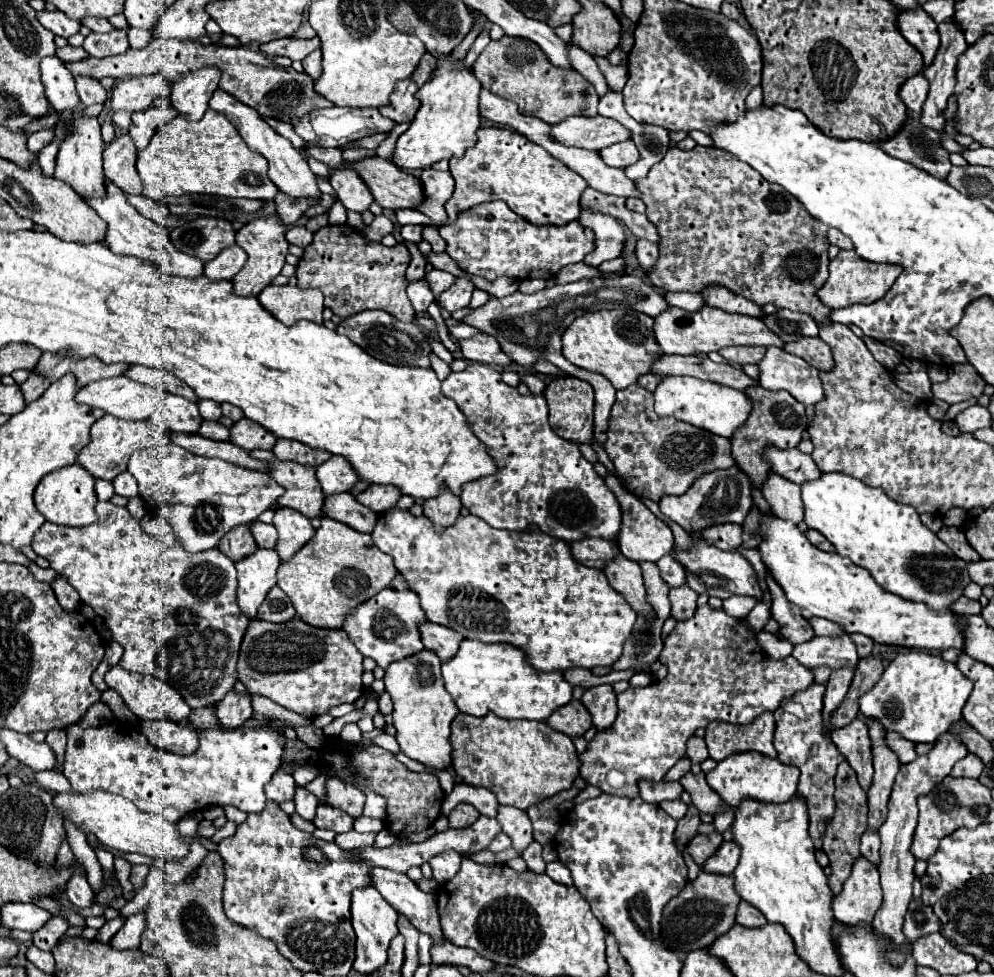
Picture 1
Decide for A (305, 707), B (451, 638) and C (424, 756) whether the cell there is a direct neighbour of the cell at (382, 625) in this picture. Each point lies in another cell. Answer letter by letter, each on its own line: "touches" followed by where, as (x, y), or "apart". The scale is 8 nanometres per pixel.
A: touches (353, 642)
B: touches (419, 632)
C: touches (404, 658)

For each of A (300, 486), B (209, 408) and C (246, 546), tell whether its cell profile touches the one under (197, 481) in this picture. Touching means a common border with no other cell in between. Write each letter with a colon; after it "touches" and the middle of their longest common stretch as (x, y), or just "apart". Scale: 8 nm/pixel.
A: touches (279, 485)
B: apart
C: touches (232, 530)

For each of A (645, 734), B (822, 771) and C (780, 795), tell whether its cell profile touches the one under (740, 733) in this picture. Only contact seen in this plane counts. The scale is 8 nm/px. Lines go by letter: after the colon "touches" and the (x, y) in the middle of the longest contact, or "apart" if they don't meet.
A: touches (738, 723)
B: touches (773, 735)
C: touches (746, 751)

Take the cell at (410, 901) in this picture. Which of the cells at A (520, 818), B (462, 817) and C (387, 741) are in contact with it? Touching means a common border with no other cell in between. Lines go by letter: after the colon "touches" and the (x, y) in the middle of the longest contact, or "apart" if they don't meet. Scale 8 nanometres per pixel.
A: apart
B: apart
C: apart

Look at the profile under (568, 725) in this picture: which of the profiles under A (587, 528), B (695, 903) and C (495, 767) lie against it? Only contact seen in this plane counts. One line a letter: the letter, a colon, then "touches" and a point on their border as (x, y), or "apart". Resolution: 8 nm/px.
A: apart
B: apart
C: touches (557, 730)

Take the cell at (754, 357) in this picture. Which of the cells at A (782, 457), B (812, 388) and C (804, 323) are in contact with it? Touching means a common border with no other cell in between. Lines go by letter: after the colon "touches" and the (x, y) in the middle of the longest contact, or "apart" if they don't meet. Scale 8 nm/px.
A: apart
B: touches (763, 356)
C: apart

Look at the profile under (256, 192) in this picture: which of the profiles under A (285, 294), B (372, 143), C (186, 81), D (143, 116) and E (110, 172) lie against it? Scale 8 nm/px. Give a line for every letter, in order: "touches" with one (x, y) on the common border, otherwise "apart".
A: apart
B: apart
C: touches (192, 119)
D: touches (156, 130)
E: touches (138, 173)

